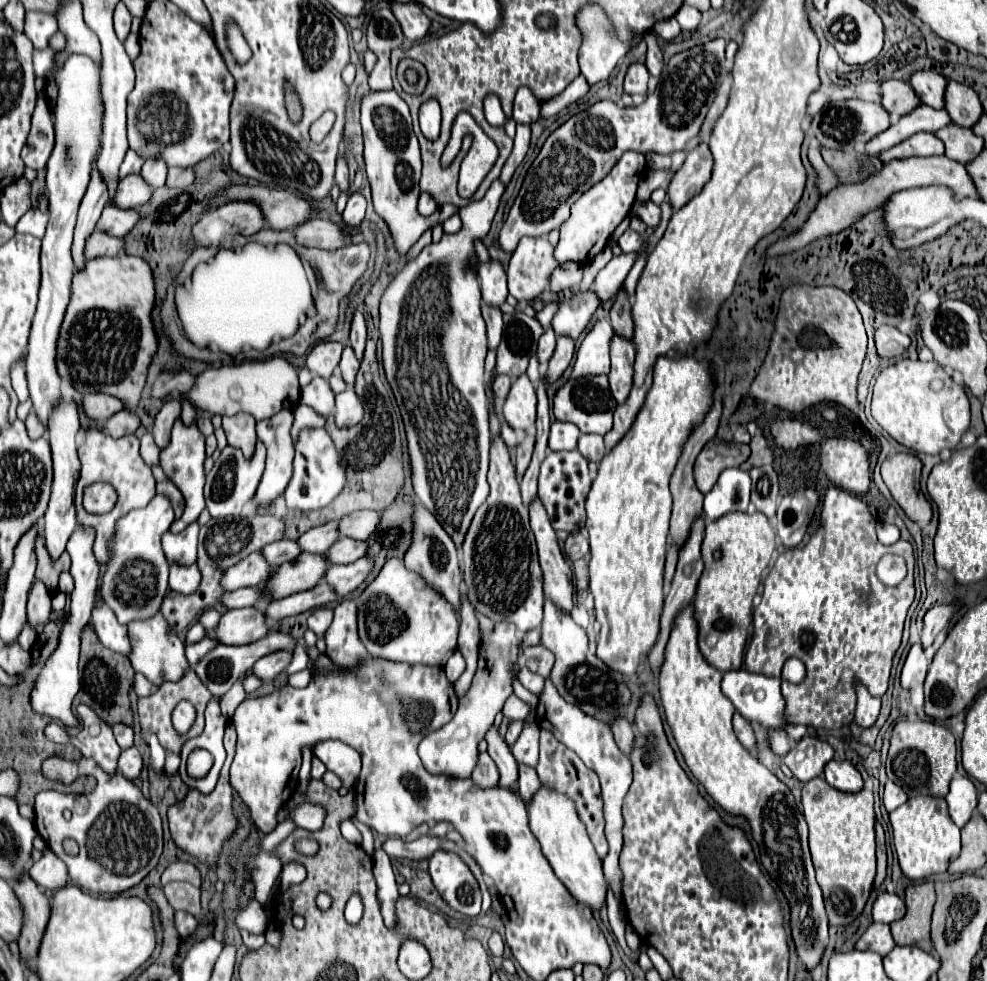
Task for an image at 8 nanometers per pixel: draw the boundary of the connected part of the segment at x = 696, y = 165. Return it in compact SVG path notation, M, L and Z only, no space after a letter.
M700 143L688 153L684 165L674 173L668 185L668 199L672 209L676 211L684 207L696 193L700 193L710 173L712 173L712 155L708 153L708 145Z

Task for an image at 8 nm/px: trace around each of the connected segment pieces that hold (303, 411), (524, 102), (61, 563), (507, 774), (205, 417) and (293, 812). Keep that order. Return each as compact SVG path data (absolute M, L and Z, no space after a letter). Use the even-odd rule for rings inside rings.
M298 405L294 409L294 427L292 427L292 437L296 439L296 431L312 425L312 427L324 427L324 417L320 413L314 413L314 409L306 407L306 405Z
M520 87L516 93L512 119L522 125L532 125L538 119L538 111L540 111L540 103L536 101L536 97L532 97L532 91L528 87Z
M42 537L36 539L36 555L38 555L38 569L36 569L36 579L42 579L48 589L56 591L58 589L58 575L62 571L70 569L70 557L68 553L64 553L58 561L50 561L48 551L44 549L44 541Z
M492 727L486 733L486 741L488 741L488 755L494 759L498 771L500 771L500 785L504 789L512 789L516 791L518 785L518 763L510 753L510 747L506 745L506 741L498 735L498 729Z
M200 411L200 413L198 413L198 421L196 421L196 427L198 427L198 431L200 431L202 435L206 435L206 437L214 433L210 419L212 419L212 415L210 415L210 413L204 413L204 411Z
M312 805L312 807L296 807L296 809L288 809L288 807L280 807L276 821L282 823L286 819L292 819L298 827L304 827L308 831L320 829L324 823L324 809L320 809L320 805Z

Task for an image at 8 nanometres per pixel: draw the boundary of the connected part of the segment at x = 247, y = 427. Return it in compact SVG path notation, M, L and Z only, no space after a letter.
M238 413L232 417L222 417L222 429L226 433L228 445L240 447L246 457L252 457L252 449L256 445L256 421L248 417L248 413Z

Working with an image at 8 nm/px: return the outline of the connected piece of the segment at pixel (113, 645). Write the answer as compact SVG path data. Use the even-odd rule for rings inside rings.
M106 605L94 607L88 625L94 629L96 637L106 649L128 655L128 629L126 625L120 625L116 621L116 615L112 613L112 609L108 609Z

